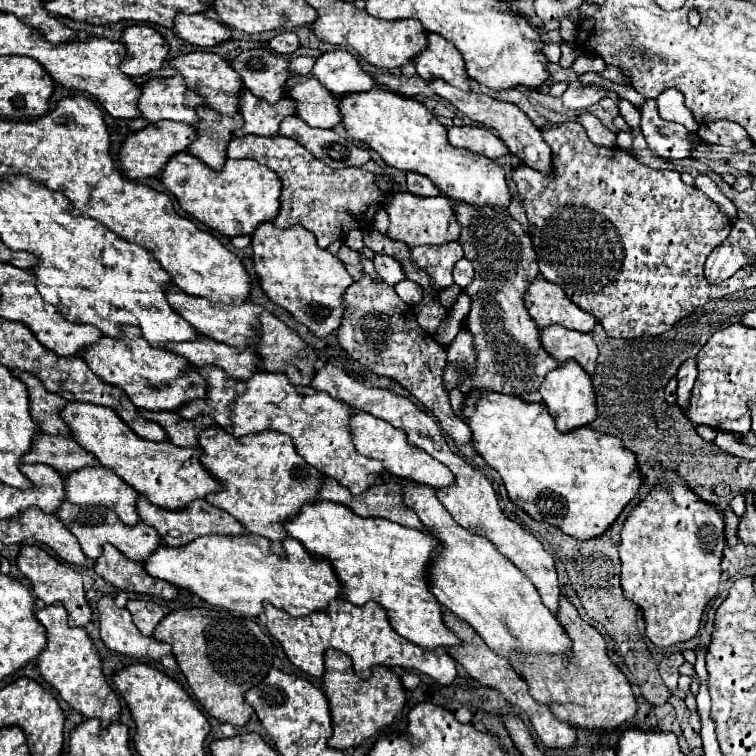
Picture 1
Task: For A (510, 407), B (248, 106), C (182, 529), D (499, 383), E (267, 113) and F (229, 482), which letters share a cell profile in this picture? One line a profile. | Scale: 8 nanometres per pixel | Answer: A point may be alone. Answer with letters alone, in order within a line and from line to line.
A
B E
C
D
F

